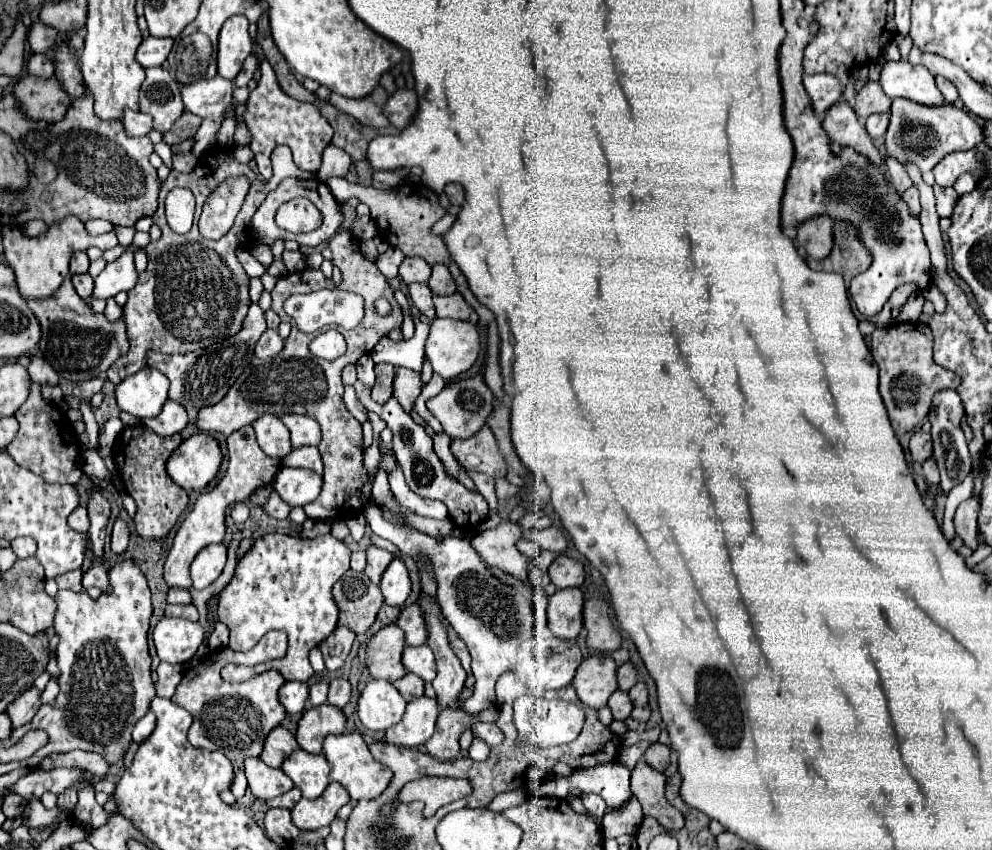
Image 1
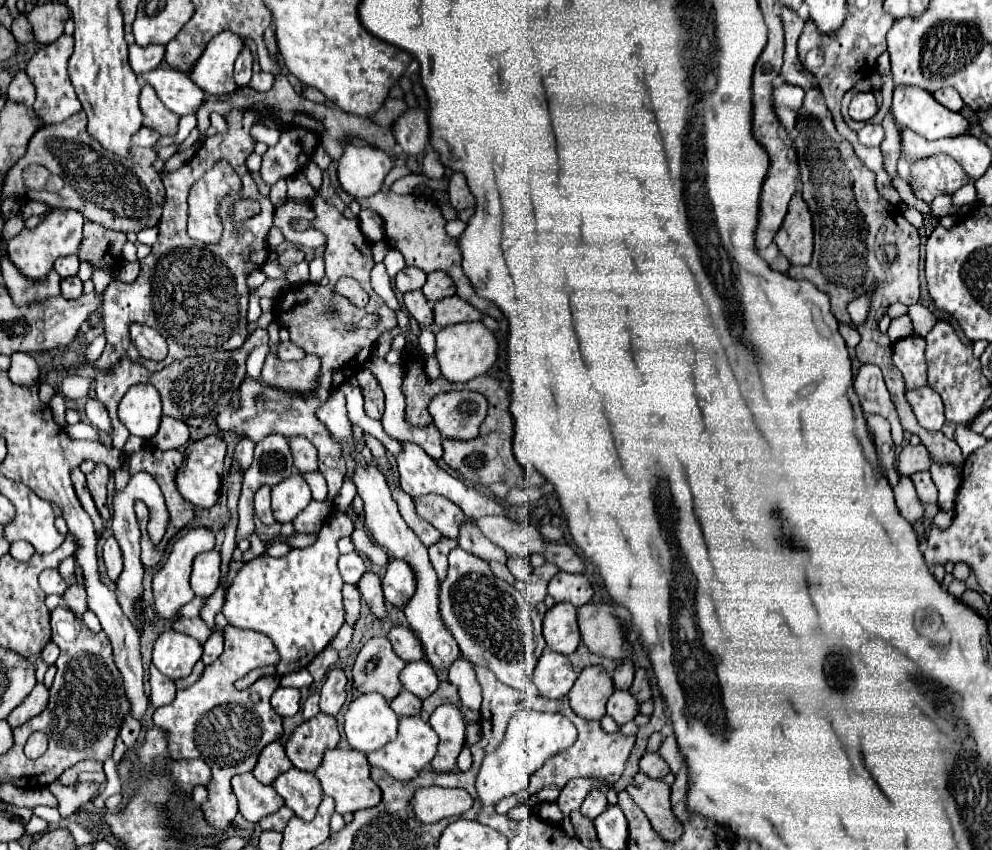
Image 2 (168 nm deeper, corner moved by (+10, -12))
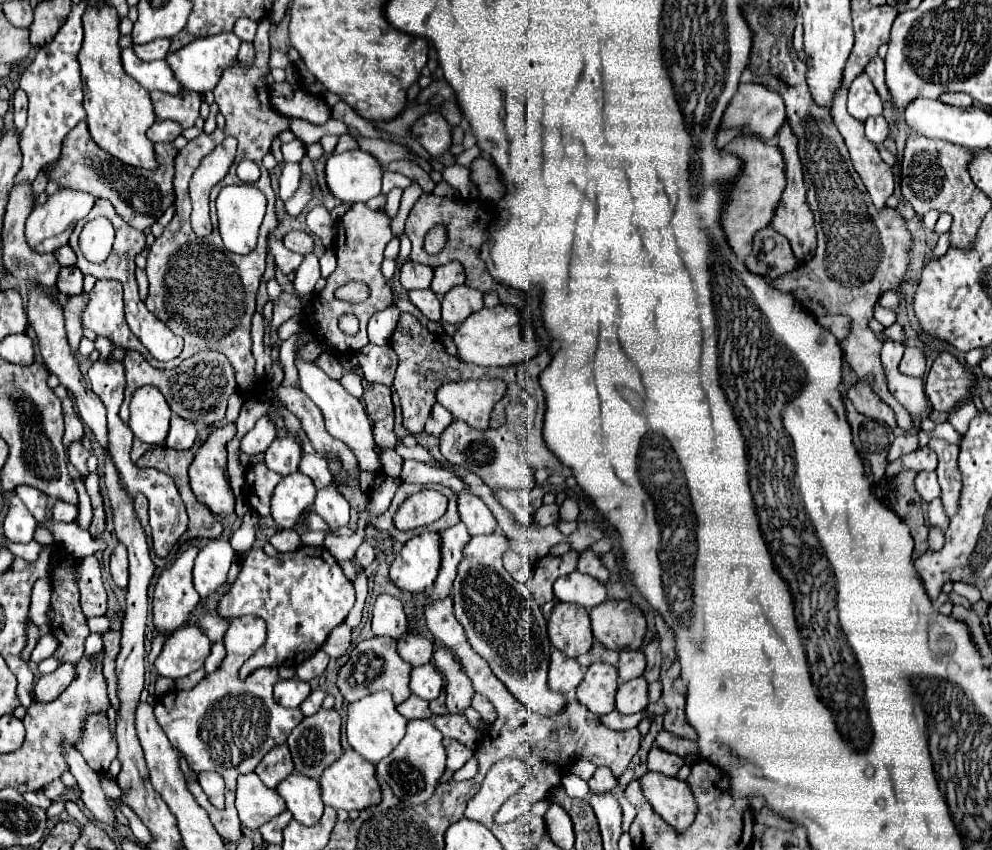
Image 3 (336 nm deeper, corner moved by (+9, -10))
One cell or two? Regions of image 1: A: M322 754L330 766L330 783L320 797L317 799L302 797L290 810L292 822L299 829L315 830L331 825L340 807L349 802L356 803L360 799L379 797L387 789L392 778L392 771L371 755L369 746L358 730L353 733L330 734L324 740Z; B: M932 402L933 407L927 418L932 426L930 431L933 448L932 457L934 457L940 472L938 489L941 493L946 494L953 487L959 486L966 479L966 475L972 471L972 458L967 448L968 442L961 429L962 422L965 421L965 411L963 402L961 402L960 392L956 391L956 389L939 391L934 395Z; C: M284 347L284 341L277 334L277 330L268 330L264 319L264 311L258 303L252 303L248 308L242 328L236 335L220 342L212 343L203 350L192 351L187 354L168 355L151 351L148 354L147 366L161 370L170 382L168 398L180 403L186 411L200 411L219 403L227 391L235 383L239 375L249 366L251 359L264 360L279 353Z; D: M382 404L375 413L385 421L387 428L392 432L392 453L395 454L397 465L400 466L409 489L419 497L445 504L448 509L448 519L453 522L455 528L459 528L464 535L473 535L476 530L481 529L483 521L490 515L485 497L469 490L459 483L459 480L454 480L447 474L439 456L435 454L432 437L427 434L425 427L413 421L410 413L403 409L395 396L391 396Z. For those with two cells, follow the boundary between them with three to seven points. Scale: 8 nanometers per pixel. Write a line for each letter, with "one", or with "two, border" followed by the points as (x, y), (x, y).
A: two, border (330, 782), (336, 781), (339, 783), (349, 795), (351, 801)
B: one
C: two, border (267, 330), (256, 340), (253, 357)
D: one

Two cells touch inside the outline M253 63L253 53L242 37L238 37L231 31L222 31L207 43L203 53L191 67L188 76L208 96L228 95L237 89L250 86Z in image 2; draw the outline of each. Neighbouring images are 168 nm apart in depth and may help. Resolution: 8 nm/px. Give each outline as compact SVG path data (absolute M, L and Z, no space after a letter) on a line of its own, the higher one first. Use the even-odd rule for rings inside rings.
M231 31L218 33L207 43L188 76L208 96L228 95L237 91L234 63L243 44L242 37Z
M244 43L234 63L234 79L236 79L239 89L250 86L253 74L251 71L253 63L253 53L251 53L249 45Z

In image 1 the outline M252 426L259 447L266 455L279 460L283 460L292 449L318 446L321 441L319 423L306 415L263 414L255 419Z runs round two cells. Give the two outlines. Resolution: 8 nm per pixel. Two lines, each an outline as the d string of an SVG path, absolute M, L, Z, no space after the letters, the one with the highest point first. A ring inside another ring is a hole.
M263 414L252 423L256 433L257 444L266 455L283 457L292 451L288 429L280 421L280 416Z
M285 414L280 416L280 421L288 429L292 449L319 445L321 432L315 419L306 415Z

